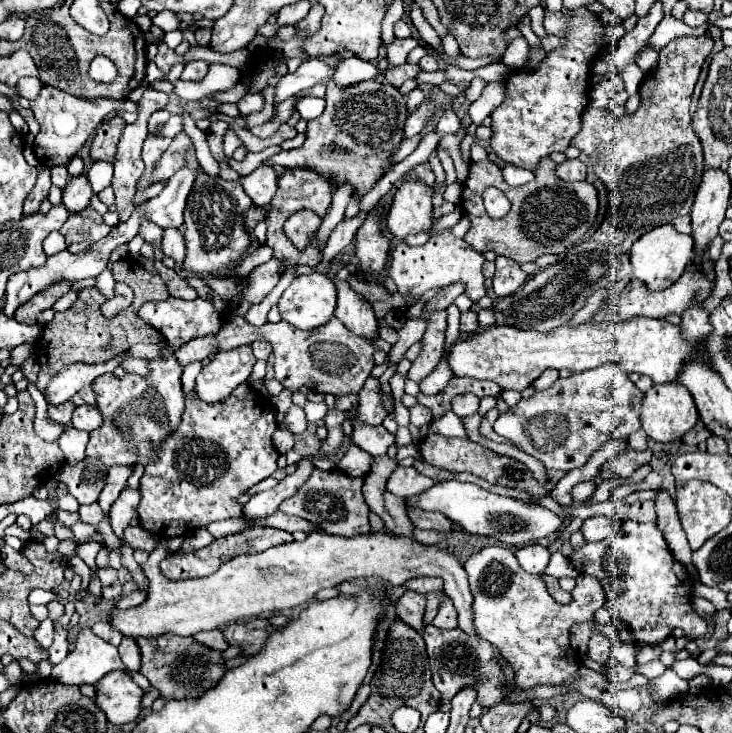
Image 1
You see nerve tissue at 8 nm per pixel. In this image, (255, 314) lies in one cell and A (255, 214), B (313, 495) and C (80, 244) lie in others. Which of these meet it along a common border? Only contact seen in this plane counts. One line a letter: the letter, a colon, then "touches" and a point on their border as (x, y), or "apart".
A: apart
B: apart
C: apart

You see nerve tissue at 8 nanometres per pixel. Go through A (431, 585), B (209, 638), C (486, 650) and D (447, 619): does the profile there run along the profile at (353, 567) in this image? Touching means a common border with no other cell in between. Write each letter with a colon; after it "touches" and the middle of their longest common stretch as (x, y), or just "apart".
A: touches (429, 576)
B: touches (207, 629)
C: touches (466, 633)
D: touches (454, 606)

